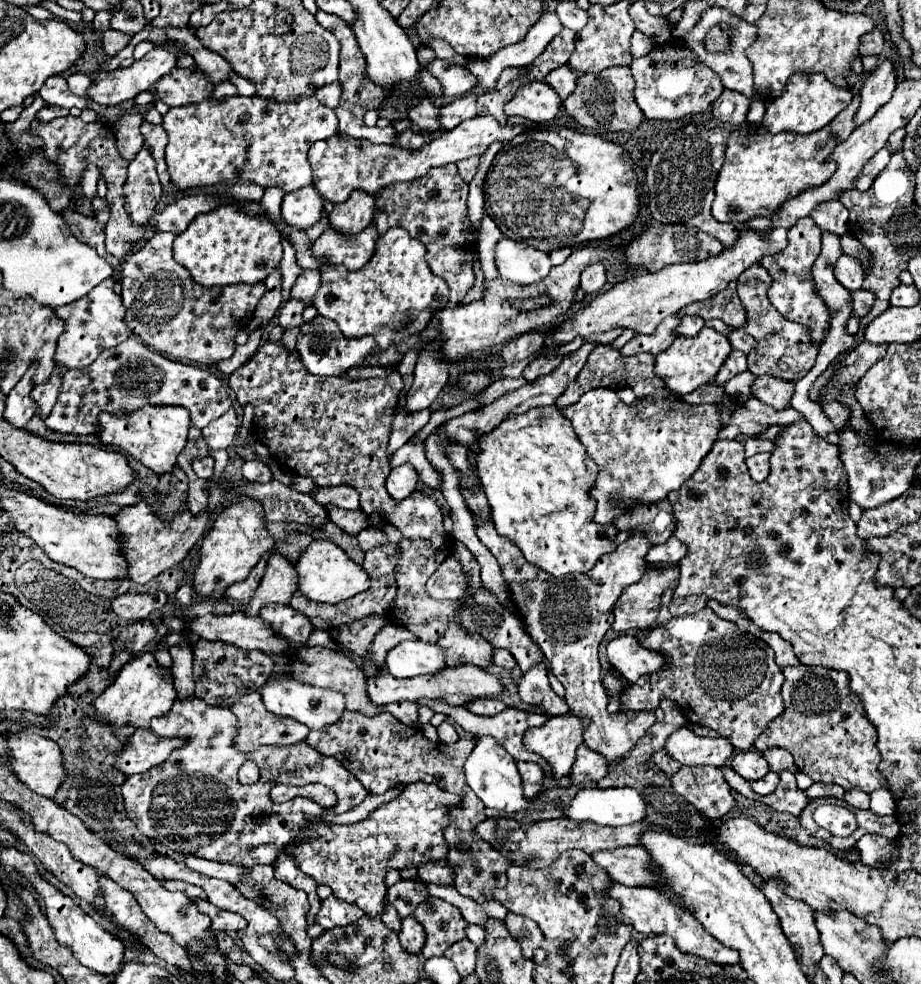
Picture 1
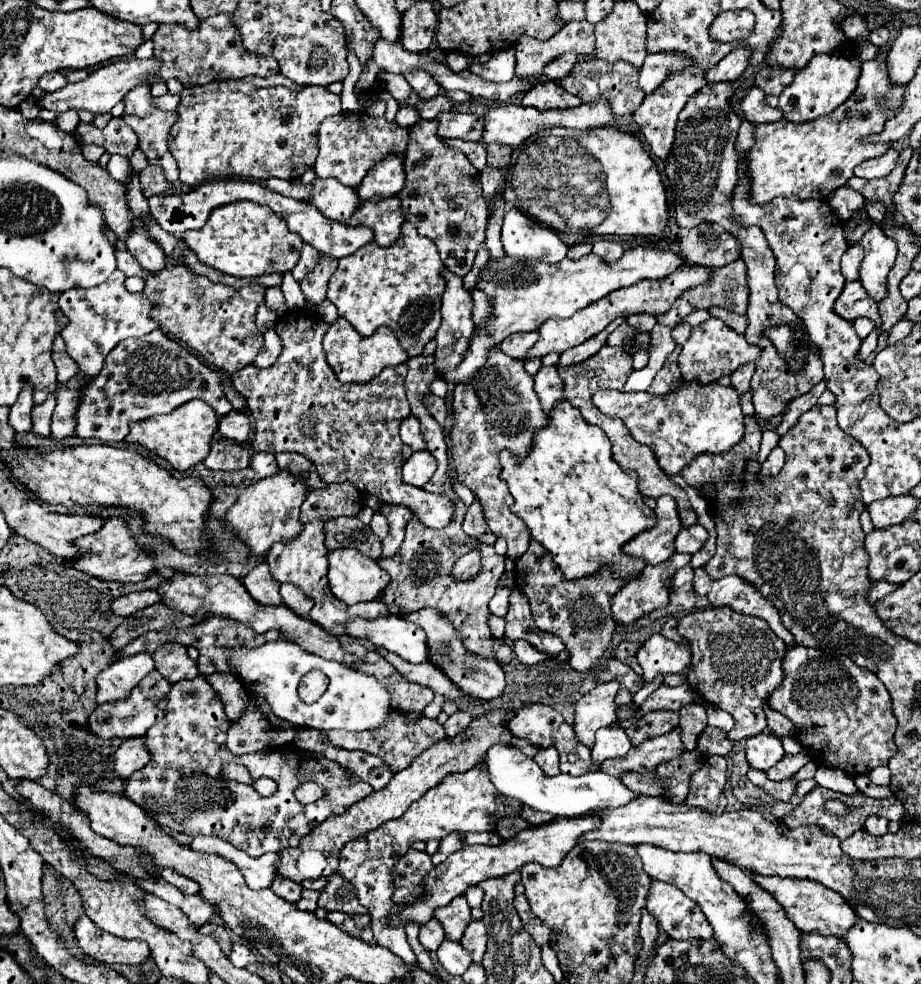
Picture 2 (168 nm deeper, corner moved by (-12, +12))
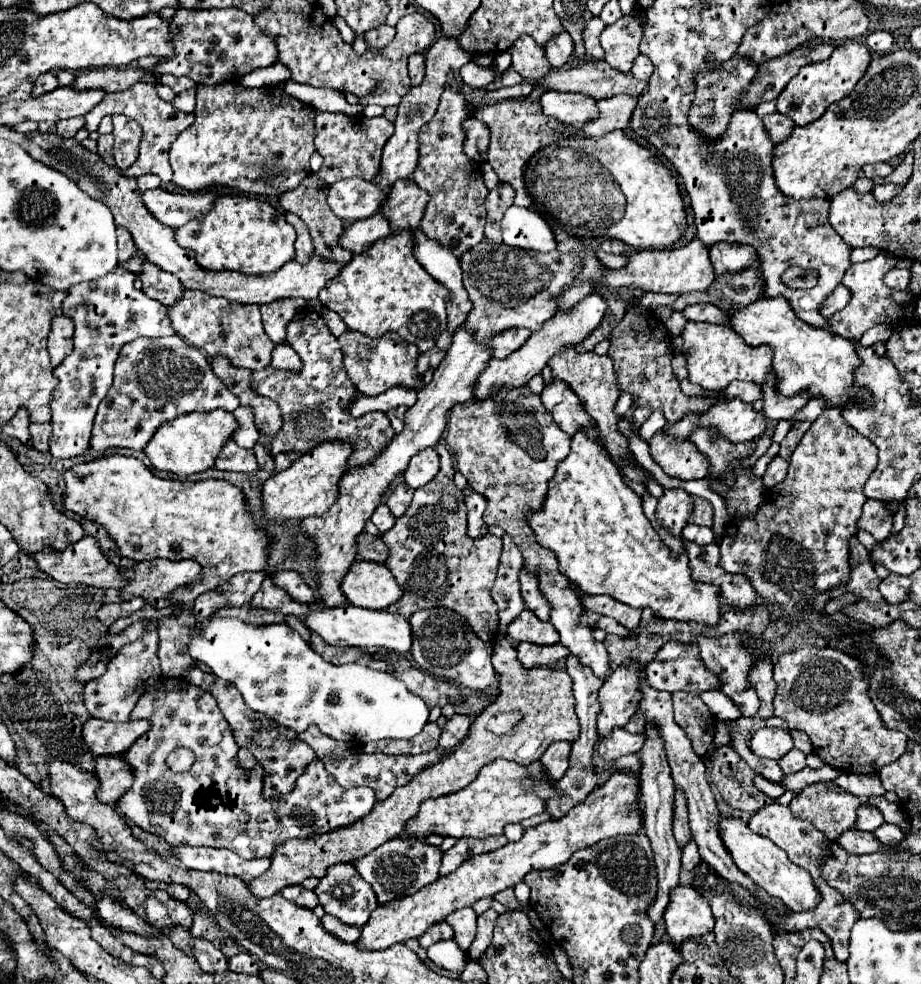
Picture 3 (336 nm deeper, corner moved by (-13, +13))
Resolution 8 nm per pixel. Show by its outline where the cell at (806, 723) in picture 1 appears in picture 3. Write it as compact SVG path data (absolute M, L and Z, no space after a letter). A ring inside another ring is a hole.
M801 646L793 652L787 652L779 656L775 670L773 670L775 682L777 682L777 694L775 694L775 716L783 718L787 726L793 730L801 730L811 738L815 754L829 766L851 772L851 774L875 774L885 764L895 762L905 752L905 734L899 730L889 730L881 716L877 714L877 708L873 706L869 698L869 682L871 674L863 668L861 660L833 650L833 648L817 648L817 646Z

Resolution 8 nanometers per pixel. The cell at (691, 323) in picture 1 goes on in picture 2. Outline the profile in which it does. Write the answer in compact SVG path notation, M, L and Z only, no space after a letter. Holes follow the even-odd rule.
M678 323L674 329L672 329L672 339L676 341L676 345L684 345L686 341L688 341L688 337L690 337L690 325L686 325L686 323Z

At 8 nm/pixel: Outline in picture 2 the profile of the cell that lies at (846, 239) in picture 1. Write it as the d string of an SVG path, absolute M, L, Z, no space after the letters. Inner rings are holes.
M872 227L860 241L860 245L866 251L866 257L860 267L860 283L866 289L866 293L874 301L882 301L888 297L886 291L886 277L888 271L894 267L896 259L896 243L894 239L886 237L880 227Z

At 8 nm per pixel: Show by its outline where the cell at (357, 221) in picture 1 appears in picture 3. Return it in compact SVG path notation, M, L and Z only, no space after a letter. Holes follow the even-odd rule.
M442 36L437 40L427 52L427 68L425 68L425 80L421 86L411 88L399 104L399 112L397 112L397 120L395 120L395 134L389 138L389 142L383 148L383 156L381 156L381 168L379 174L375 178L375 184L383 190L387 190L395 180L399 178L409 178L417 166L417 134L421 130L421 124L429 122L439 106L439 98L445 90L445 82L447 82L447 74L453 70L458 70L471 61L471 54L461 50L458 42L454 38L446 38Z

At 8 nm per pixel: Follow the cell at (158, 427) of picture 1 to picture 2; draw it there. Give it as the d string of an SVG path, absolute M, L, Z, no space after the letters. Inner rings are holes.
M194 399L168 415L156 415L146 421L132 423L126 441L142 445L148 453L166 459L176 471L186 471L192 465L204 461L210 453L210 441L218 431L218 421L220 417L216 417L216 411L210 405L206 405L200 399Z

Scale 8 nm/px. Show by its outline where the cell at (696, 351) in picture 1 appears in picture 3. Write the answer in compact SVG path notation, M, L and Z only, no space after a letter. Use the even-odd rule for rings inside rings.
M687 322L683 330L683 356L687 358L689 380L705 390L725 390L733 380L751 380L761 384L771 366L771 350L767 346L749 346L729 326Z

